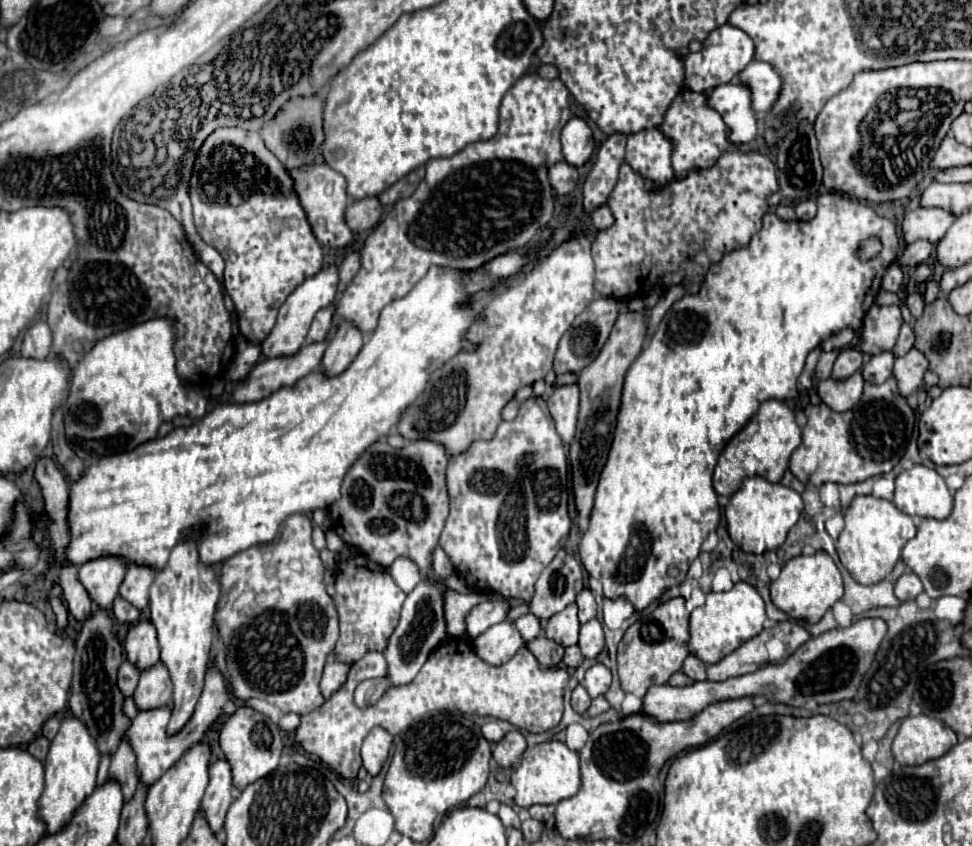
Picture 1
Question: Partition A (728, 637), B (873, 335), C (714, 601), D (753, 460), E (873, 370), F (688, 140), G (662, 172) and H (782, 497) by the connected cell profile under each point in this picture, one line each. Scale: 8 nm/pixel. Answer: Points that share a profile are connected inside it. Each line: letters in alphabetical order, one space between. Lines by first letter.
A C
B
D
E
F
G
H

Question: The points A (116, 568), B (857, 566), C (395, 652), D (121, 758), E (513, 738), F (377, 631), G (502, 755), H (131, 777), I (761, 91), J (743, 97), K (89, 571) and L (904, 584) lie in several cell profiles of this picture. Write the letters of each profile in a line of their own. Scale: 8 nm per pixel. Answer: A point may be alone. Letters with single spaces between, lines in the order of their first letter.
A K
B
C
D H
E G
F
I
J
L

